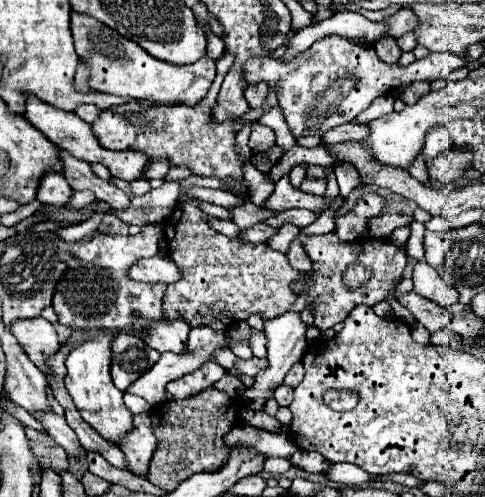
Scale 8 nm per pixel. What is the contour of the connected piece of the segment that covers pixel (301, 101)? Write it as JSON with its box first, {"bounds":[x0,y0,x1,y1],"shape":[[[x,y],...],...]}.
{"bounds":[245,36,467,138],"shape":[[[325,36],[317,40],[305,54],[297,56],[293,62],[283,62],[271,57],[255,56],[245,62],[245,80],[249,82],[267,82],[277,86],[279,108],[289,124],[289,130],[295,138],[299,136],[323,136],[327,130],[353,122],[357,114],[367,110],[371,102],[383,94],[387,88],[399,88],[415,80],[433,82],[437,78],[447,79],[449,74],[467,62],[451,52],[427,54],[423,60],[415,60],[407,68],[397,64],[385,64],[377,58],[375,50],[359,48],[341,36]]]}

